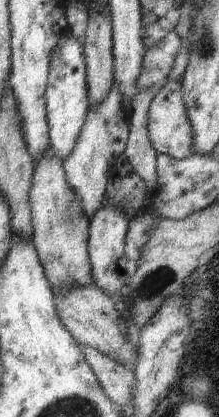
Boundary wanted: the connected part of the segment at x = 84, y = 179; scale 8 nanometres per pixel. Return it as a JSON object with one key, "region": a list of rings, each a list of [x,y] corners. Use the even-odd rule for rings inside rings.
{"region":[[[115,84],[115,88],[108,94],[100,106],[94,106],[92,112],[88,113],[88,120],[84,124],[83,132],[80,133],[79,141],[76,142],[76,150],[72,156],[65,160],[64,170],[67,170],[70,186],[76,190],[76,194],[82,198],[84,214],[88,220],[96,216],[96,212],[105,203],[104,194],[108,186],[108,174],[112,162],[118,158],[125,157],[129,138],[131,137],[131,115],[133,105],[124,108],[124,94],[120,92],[120,86]]]}

